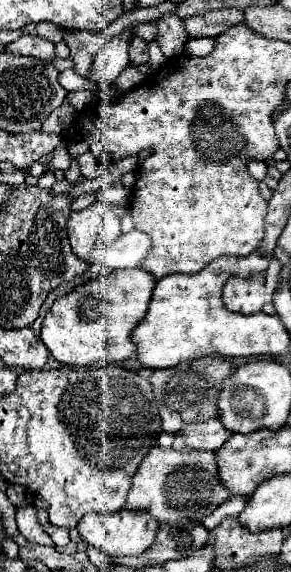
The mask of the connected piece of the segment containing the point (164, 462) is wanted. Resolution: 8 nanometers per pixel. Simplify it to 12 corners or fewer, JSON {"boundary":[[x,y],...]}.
{"boundary":[[154,446],[126,508],[202,522],[228,492],[214,452]]}

